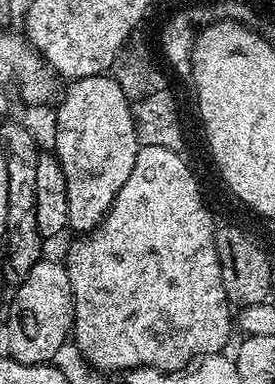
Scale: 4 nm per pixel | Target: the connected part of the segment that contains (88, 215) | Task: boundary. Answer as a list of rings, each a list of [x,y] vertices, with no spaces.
[[[104,73],[93,77],[81,77],[66,84],[67,92],[55,115],[55,148],[53,154],[59,160],[65,173],[65,185],[69,193],[68,228],[75,233],[90,233],[103,222],[109,213],[113,201],[125,181],[129,181],[129,173],[133,173],[133,165],[137,161],[139,143],[134,132],[134,117],[131,115],[132,100],[125,97],[121,85],[110,74]]]

